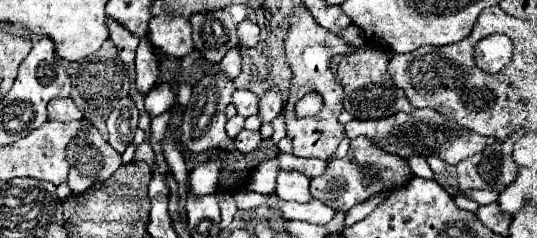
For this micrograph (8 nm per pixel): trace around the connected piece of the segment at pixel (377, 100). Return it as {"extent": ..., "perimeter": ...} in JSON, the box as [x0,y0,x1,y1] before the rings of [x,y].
{"extent":[336,45,414,119],"perimeter":[[[364,45],[354,55],[342,59],[336,75],[340,75],[340,85],[344,89],[344,109],[352,113],[356,119],[380,119],[380,117],[390,117],[398,111],[404,113],[414,111],[402,89],[394,85],[386,67],[388,67],[388,55],[374,45]]]}

